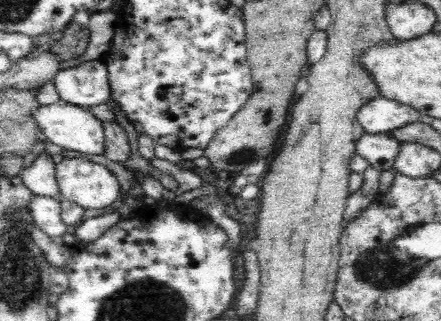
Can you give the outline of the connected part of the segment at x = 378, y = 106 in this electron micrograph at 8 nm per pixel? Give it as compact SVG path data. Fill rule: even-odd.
M379 95L359 109L357 120L364 133L388 133L393 129L419 122L420 115L413 107Z

